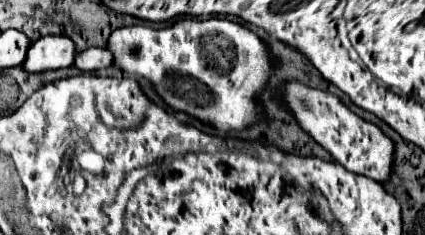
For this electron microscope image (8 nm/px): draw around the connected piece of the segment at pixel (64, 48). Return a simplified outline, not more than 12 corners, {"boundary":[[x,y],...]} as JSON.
{"boundary":[[47,35],[29,47],[21,67],[43,73],[69,67],[75,45]]}

